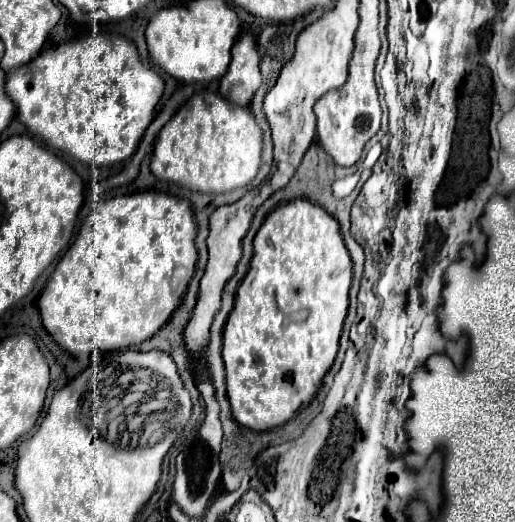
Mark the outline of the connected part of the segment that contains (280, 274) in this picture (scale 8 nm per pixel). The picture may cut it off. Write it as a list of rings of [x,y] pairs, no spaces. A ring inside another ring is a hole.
[[[297,198],[291,202],[285,202],[281,206],[277,206],[263,222],[263,226],[259,228],[257,236],[255,236],[255,254],[251,260],[251,268],[247,272],[247,276],[243,278],[239,290],[237,290],[237,298],[235,298],[235,308],[227,320],[225,332],[223,332],[223,362],[225,362],[225,372],[227,372],[227,398],[231,402],[231,412],[233,418],[241,424],[247,426],[255,432],[263,432],[269,428],[277,428],[283,426],[285,422],[289,422],[301,408],[305,408],[311,398],[317,394],[323,376],[329,372],[329,368],[335,362],[337,350],[339,350],[339,336],[343,330],[343,322],[347,316],[347,306],[349,306],[349,288],[351,288],[351,258],[349,252],[343,244],[343,236],[341,236],[341,228],[339,222],[327,214],[321,206],[309,202],[307,198]],[[305,314],[303,322],[293,322],[295,316]]]

